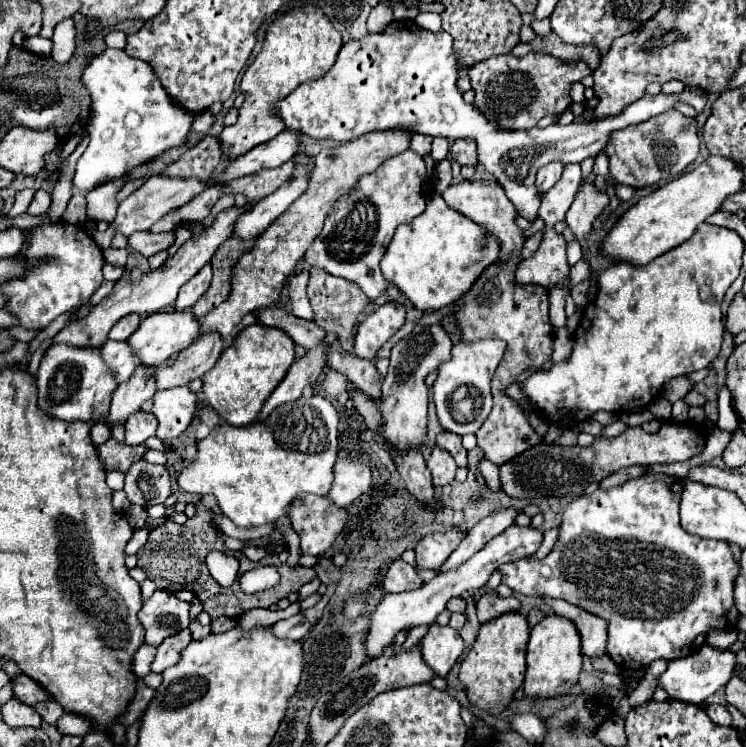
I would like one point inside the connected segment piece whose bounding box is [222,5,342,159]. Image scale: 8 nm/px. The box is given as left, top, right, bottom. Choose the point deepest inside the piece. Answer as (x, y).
(301, 44)

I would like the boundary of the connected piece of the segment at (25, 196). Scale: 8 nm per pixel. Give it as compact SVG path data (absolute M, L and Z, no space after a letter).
M29 188L19 191L15 195L15 201L12 205L10 212L7 214L7 217L14 218L14 217L17 217L18 215L26 212L35 193L36 193L36 190L29 189Z

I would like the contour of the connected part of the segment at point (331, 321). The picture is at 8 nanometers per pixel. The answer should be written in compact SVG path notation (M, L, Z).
M310 269L308 299L312 303L314 323L318 323L318 327L322 327L326 333L336 333L342 343L352 345L354 335L356 335L356 327L362 319L362 311L370 303L368 297L354 283L350 283L346 279L332 277L332 275L328 275L324 271L318 271L318 269Z

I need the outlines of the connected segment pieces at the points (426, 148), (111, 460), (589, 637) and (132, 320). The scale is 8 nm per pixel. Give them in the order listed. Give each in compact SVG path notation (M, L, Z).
M414 133L412 135L412 143L410 143L410 149L416 151L418 155L428 155L430 153L430 145L432 145L432 137L430 135L420 135L420 133Z
M114 437L98 447L100 457L106 463L106 469L118 469L118 471L128 471L130 465L134 465L136 461L140 461L144 457L144 453L148 451L146 445L136 445L130 447L126 443L118 443Z
M546 599L546 605L552 607L554 613L570 619L576 623L580 635L582 635L582 653L588 657L602 657L606 655L606 619L598 615L590 615L588 611L582 611L582 607L574 607L572 603L566 603L562 599Z
M136 313L126 315L126 317L122 317L122 319L112 327L108 339L114 339L114 341L126 341L126 339L138 329L138 325L140 325L140 317L138 317Z

